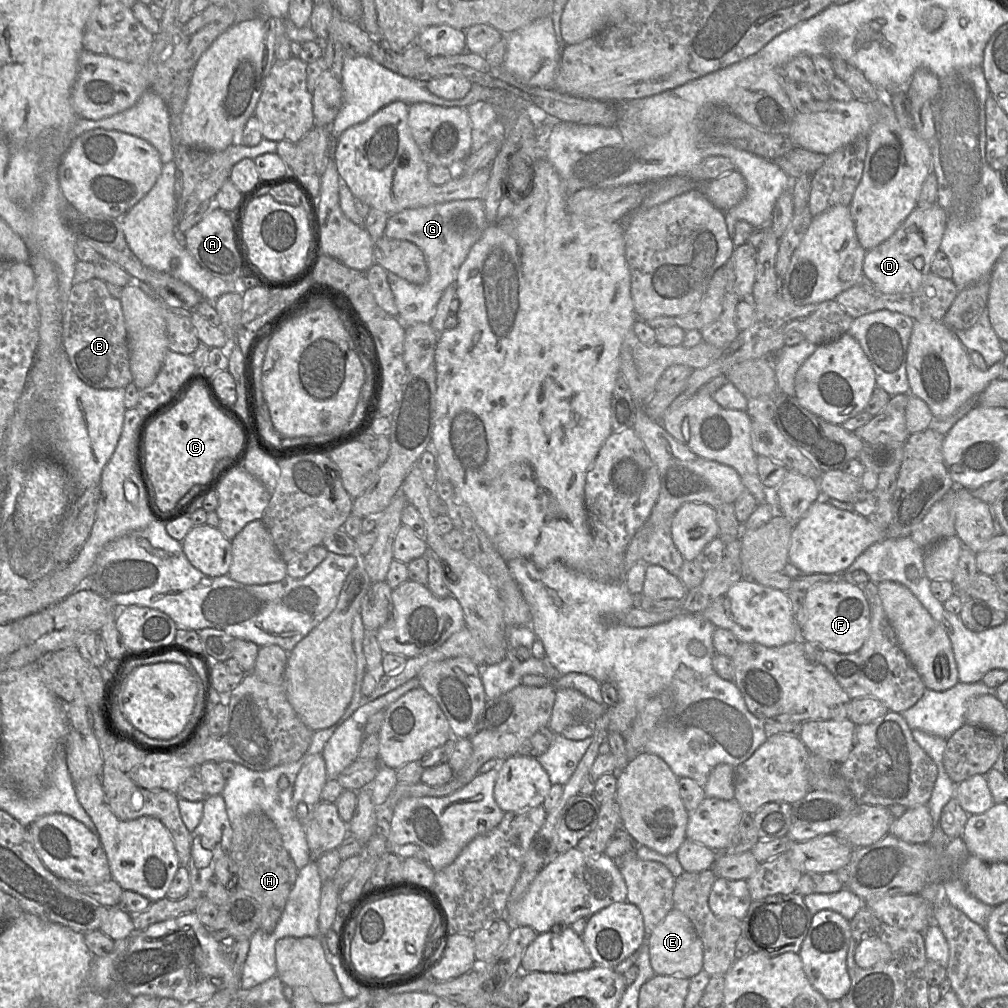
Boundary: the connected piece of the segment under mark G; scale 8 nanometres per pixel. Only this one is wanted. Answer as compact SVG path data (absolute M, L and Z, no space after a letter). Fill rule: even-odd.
M481 199L455 200L427 207L406 209L389 215L384 236L415 244L423 252L428 267L428 278L420 285L412 284L387 271L387 280L398 309L398 318L404 325L430 323L444 291L448 286L455 284L460 266L486 227L485 207Z

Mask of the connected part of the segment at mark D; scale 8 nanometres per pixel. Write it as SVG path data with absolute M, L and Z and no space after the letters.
M937 204L915 210L883 243L866 251L863 275L884 293L908 293L916 290L924 277L931 272L931 264L940 249L946 228L946 215Z

